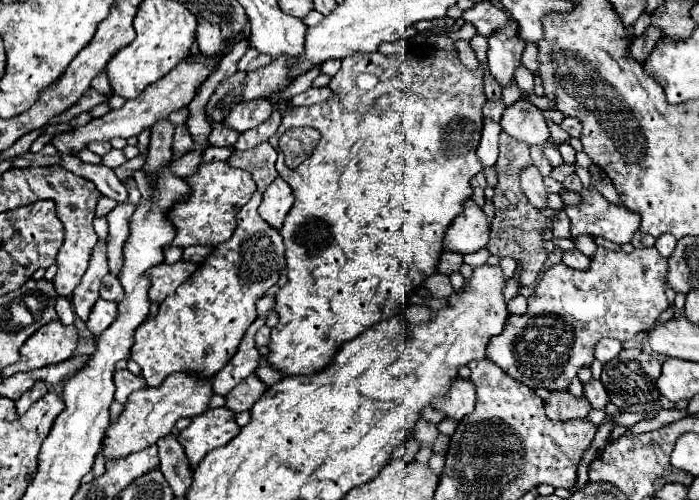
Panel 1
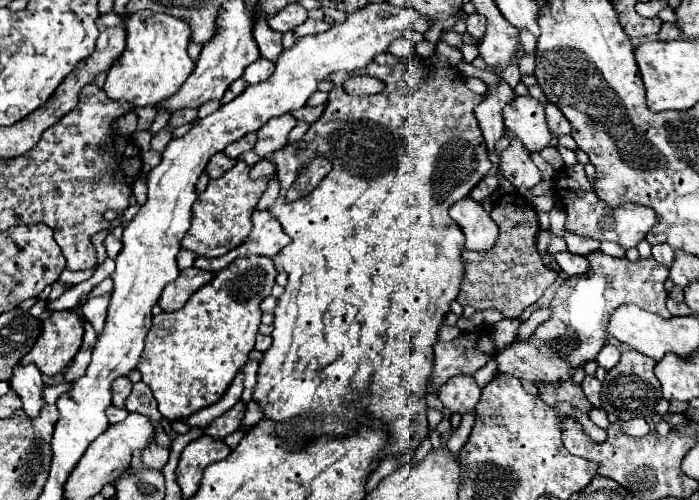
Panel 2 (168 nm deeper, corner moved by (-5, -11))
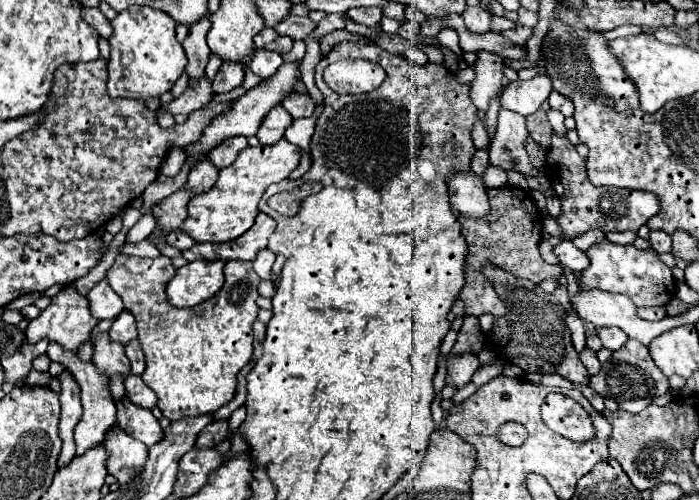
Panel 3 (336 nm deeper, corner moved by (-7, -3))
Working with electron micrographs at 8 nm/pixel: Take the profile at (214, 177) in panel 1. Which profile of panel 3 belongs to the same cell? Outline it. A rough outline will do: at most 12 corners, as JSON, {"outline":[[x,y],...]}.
{"outline":[[287,139],[247,147],[189,201],[197,243],[241,237],[271,183],[299,165]]}

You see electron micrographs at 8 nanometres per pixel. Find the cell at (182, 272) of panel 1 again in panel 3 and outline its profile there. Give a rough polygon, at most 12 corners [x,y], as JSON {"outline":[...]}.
{"outline":[[191,261],[167,283],[173,307],[193,307],[223,285],[225,261]]}

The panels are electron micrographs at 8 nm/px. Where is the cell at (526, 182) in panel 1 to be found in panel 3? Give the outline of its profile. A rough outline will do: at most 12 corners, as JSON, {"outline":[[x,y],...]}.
{"outline":[[501,109],[489,147],[491,165],[545,175],[525,151],[525,117]]}

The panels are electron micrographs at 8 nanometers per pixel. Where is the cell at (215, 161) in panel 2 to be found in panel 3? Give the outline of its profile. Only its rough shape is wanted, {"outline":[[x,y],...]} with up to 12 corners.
{"outline":[[203,159],[189,173],[185,187],[203,193],[215,185],[219,167]]}

